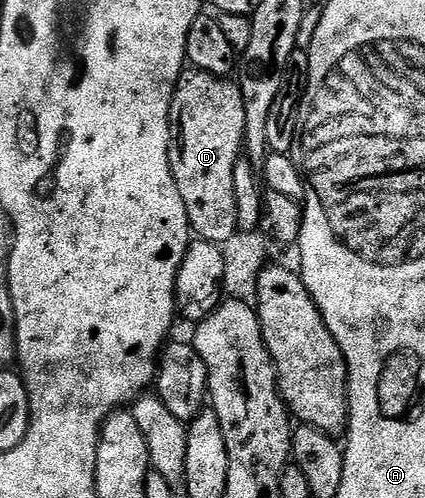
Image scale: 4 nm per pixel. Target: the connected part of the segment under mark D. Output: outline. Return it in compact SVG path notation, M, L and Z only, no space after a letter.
M186 69L182 73L181 79L177 81L177 86L173 90L173 97L169 103L169 163L175 184L179 188L179 196L183 196L183 208L187 208L187 220L189 221L190 231L198 239L220 244L231 238L239 229L236 222L235 208L235 185L234 173L238 159L242 157L245 145L245 116L243 94L240 92L238 83L232 77L203 72L202 70Z

